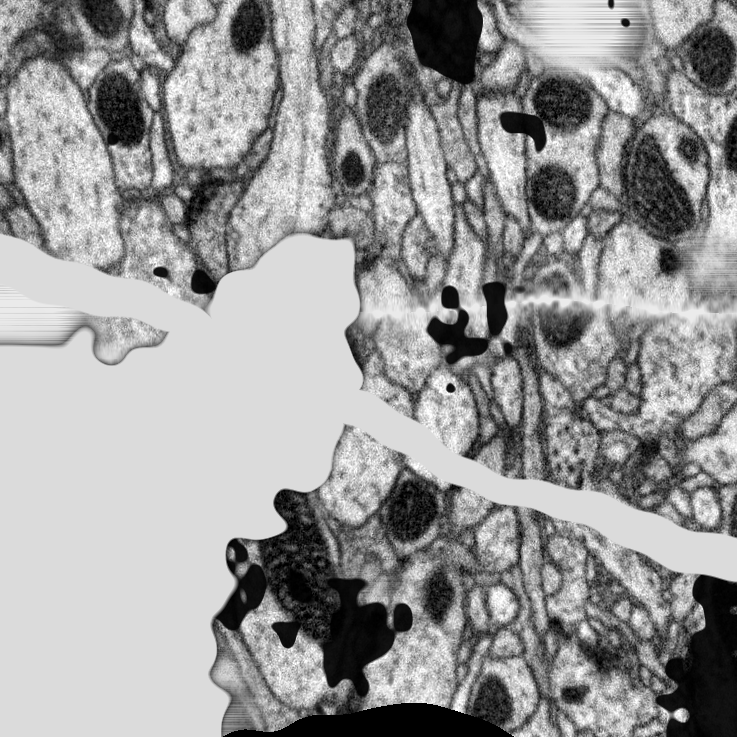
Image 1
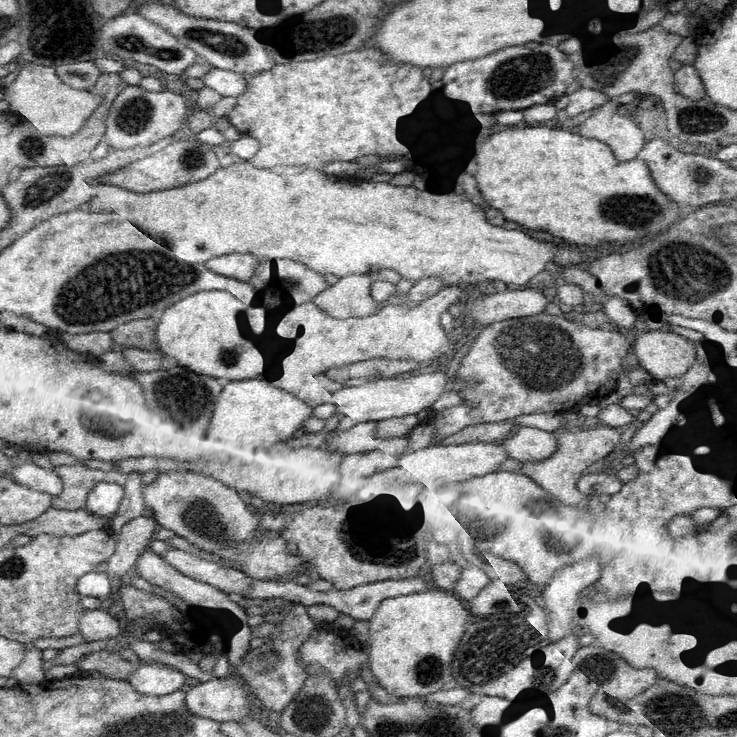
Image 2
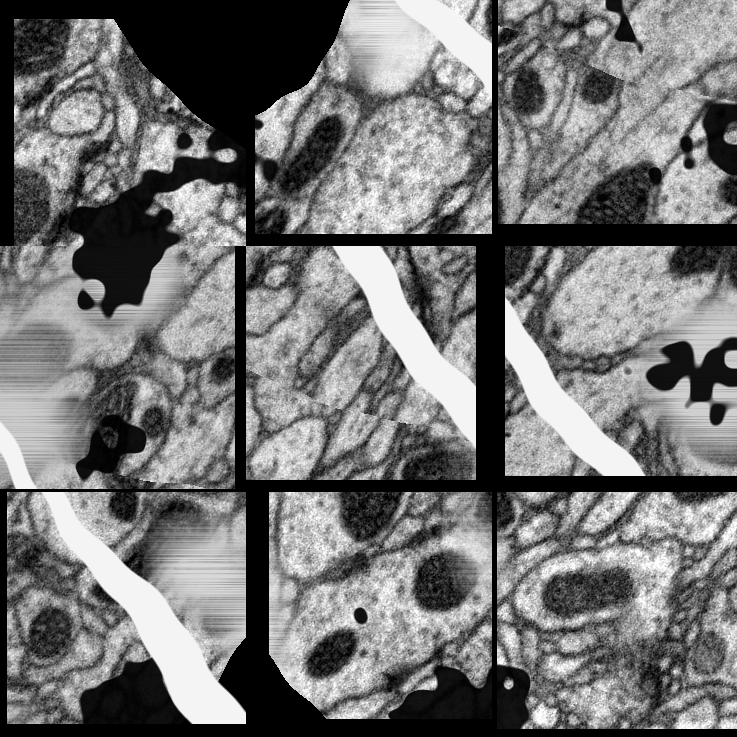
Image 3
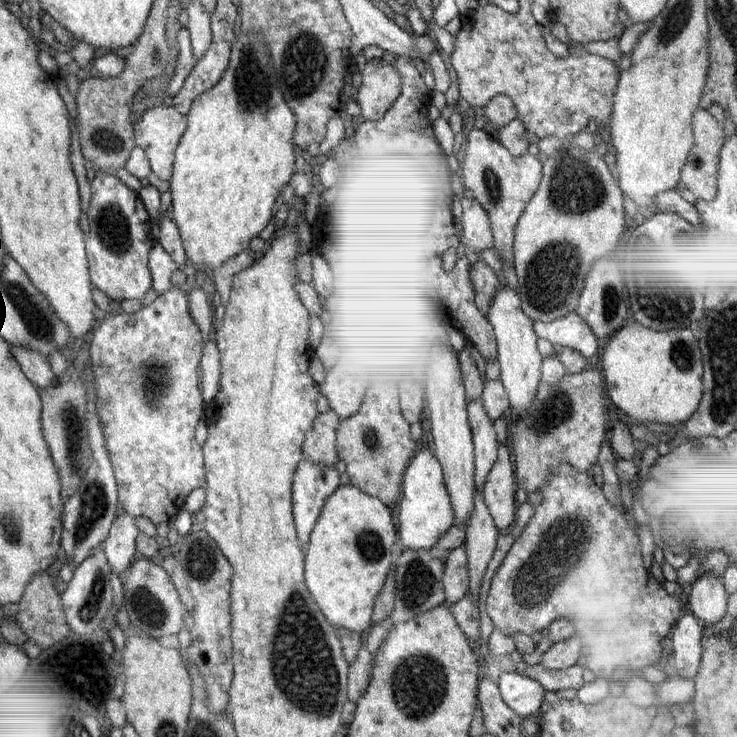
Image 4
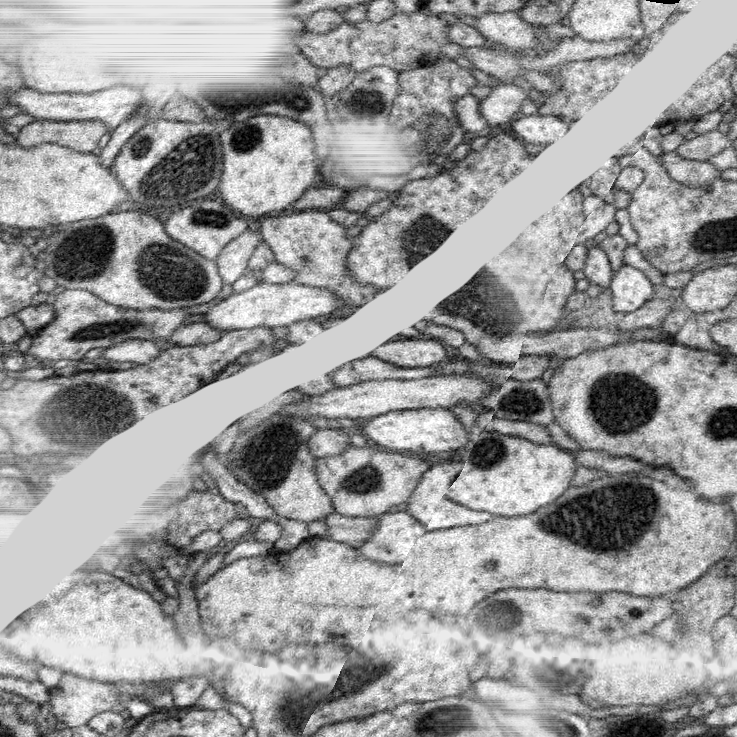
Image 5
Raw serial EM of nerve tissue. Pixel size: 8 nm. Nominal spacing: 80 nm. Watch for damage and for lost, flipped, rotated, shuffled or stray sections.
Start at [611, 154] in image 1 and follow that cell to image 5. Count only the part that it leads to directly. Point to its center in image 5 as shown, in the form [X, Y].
[208, 227]

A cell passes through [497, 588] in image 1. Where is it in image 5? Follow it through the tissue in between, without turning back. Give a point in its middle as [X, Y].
[630, 290]

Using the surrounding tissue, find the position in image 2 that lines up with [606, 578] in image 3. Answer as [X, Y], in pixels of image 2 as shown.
[243, 535]

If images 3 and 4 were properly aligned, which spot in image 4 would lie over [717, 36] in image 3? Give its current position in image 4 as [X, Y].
[286, 424]

